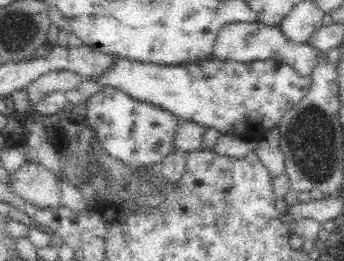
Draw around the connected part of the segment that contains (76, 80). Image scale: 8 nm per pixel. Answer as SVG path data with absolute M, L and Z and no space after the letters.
M56 69L33 80L28 86L24 86L23 90L27 92L28 100L34 106L38 102L38 96L55 90L66 92L67 90L77 89L83 79L79 74L70 70Z

